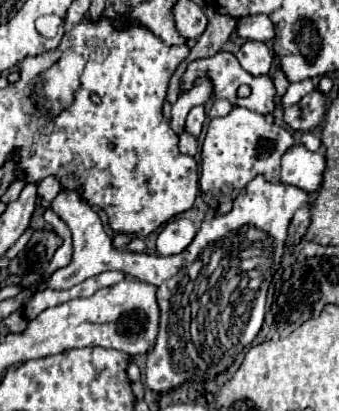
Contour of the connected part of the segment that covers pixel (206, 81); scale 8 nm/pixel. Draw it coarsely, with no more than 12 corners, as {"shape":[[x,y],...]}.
{"shape":[[197,77],[173,105],[171,129],[181,135],[185,117],[213,93],[209,77]]}

